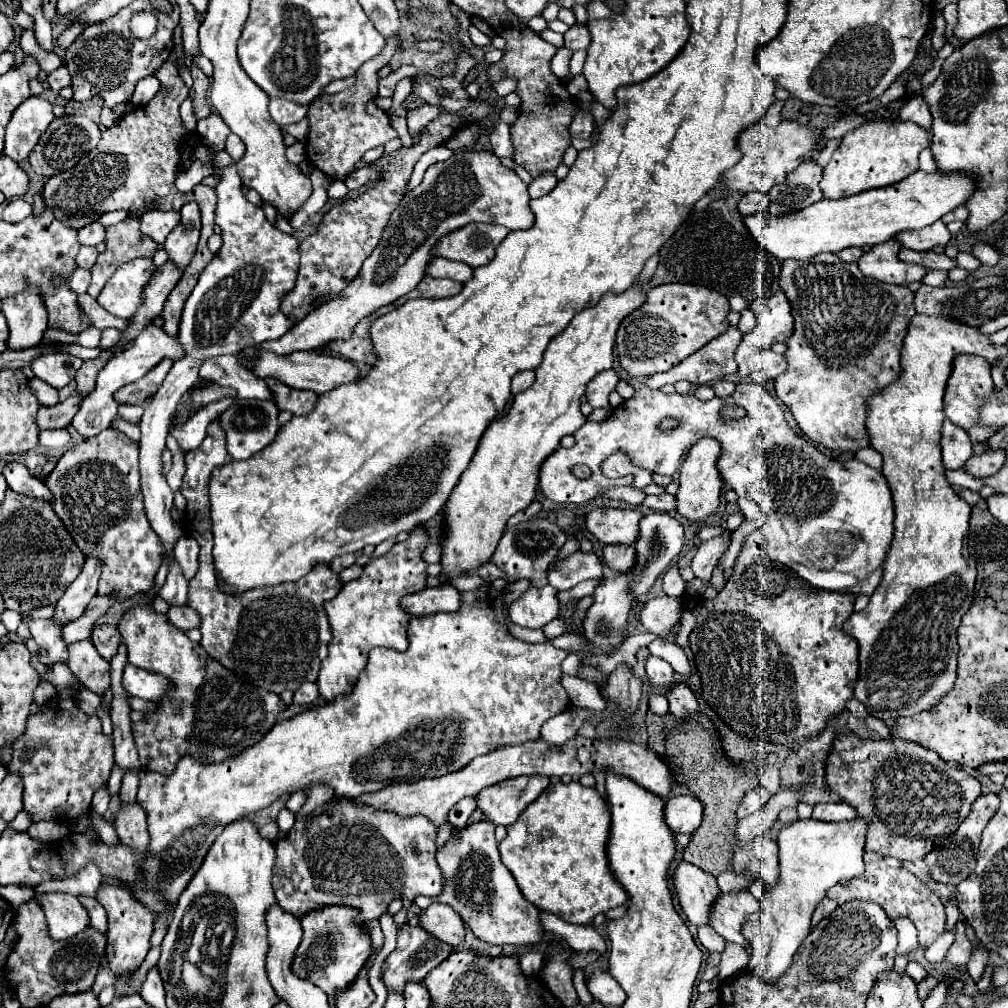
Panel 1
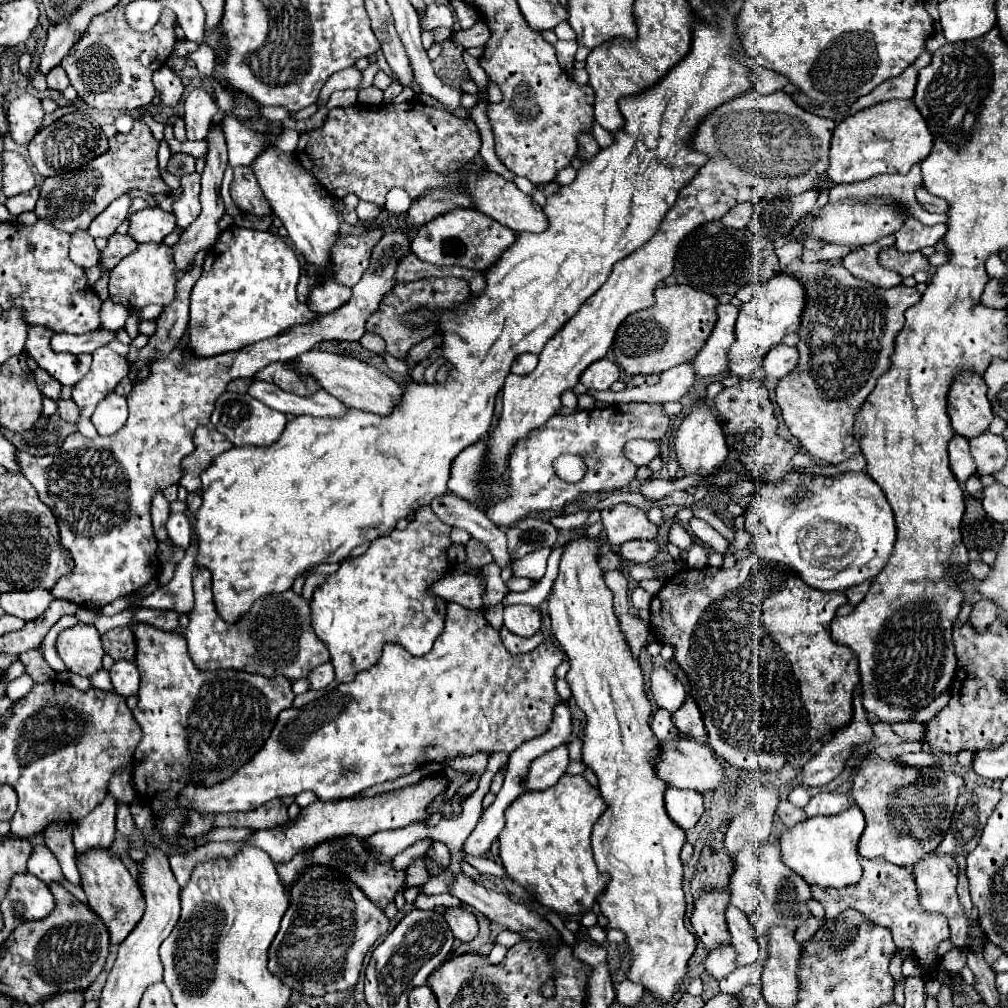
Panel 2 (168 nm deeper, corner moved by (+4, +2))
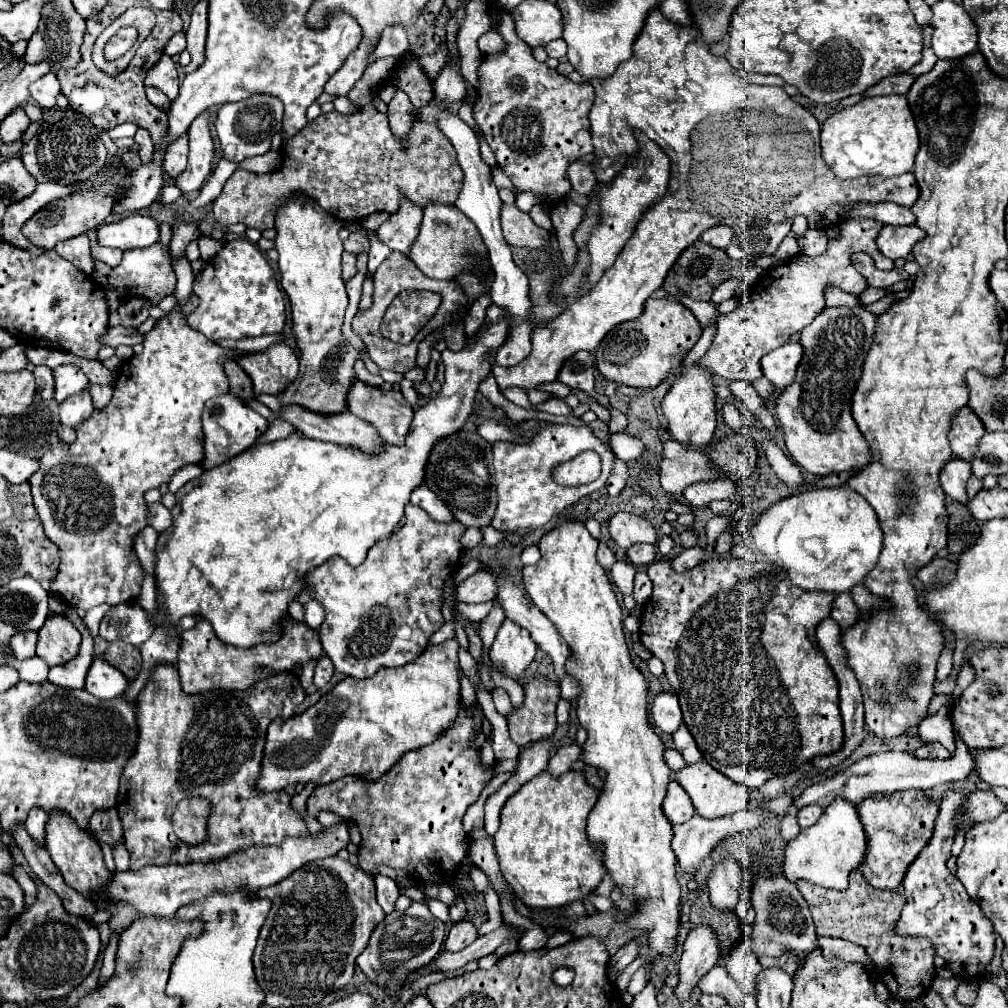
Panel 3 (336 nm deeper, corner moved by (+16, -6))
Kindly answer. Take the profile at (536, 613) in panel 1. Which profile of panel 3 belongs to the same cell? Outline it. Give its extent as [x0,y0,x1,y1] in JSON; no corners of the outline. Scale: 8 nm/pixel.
[490,619,536,679]

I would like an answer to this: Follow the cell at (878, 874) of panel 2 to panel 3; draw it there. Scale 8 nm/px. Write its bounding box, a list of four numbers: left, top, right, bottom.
[796,869,936,1003]

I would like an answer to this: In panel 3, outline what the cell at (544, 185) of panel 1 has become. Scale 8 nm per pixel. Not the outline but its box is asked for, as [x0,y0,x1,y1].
[530,205,550,227]

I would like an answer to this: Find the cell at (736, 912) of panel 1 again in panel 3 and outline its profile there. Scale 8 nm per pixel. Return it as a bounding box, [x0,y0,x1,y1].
[724,939,762,993]

